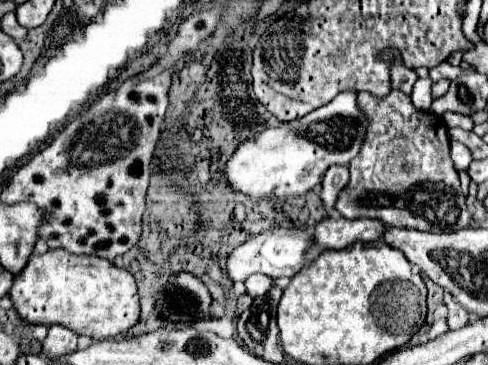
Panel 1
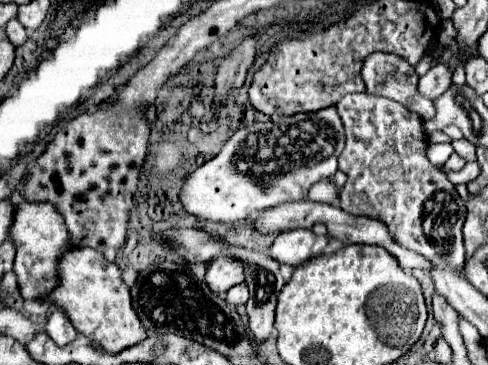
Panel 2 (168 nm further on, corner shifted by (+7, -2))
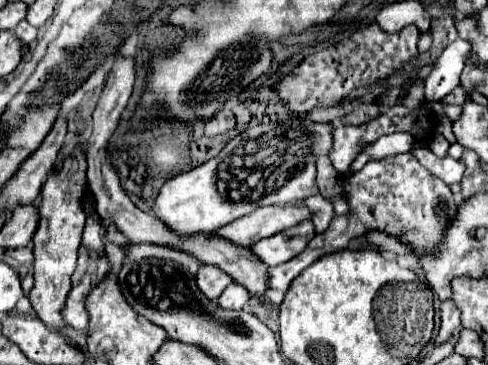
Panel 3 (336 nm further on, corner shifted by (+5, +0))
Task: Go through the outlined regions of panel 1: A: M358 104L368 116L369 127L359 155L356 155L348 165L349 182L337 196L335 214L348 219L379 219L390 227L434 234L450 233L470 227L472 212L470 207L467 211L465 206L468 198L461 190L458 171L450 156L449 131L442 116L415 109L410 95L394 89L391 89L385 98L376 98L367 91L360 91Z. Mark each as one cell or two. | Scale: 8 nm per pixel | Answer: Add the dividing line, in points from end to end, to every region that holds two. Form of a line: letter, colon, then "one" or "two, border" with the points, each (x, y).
A: one

